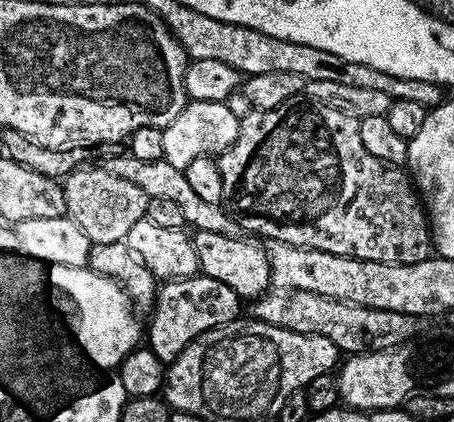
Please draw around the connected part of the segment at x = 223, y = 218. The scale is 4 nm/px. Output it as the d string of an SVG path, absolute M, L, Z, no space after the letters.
M130 154L123 155L112 156L109 160L104 160L102 167L110 170L110 174L118 174L122 178L126 178L126 182L134 182L134 186L142 186L142 190L146 190L149 198L166 198L176 203L182 210L182 214L186 214L186 225L189 229L223 236L241 235L242 229L239 223L221 205L206 202L190 186L190 182L186 182L183 168L170 166L170 162L166 162L164 159L142 162L142 158L134 158Z

